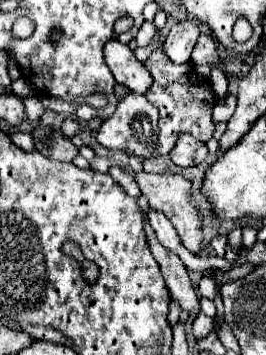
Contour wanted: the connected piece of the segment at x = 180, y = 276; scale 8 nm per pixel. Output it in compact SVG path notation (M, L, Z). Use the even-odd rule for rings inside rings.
M141 197L139 199L141 203L141 209L143 209L143 215L145 215L145 235L147 235L147 243L149 243L149 249L155 257L155 261L159 263L161 267L161 273L163 273L163 279L165 279L165 285L171 293L171 299L175 299L181 309L185 311L199 311L199 297L195 295L195 287L187 275L187 269L183 265L183 261L169 249L165 249L157 237L155 237L155 231L151 229L149 225L149 219L147 219L147 211L149 211L149 205L145 203L145 199Z

